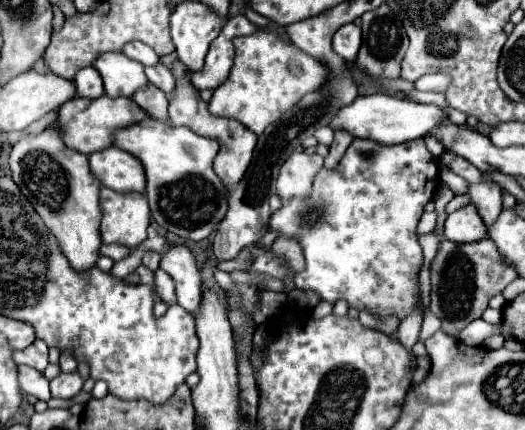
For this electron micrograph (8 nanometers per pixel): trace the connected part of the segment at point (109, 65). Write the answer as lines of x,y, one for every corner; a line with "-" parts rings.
122,52
100,54
100,58
94,62
94,68
102,76
106,94
112,98
132,96
138,88
148,84
144,66
136,60
130,60

